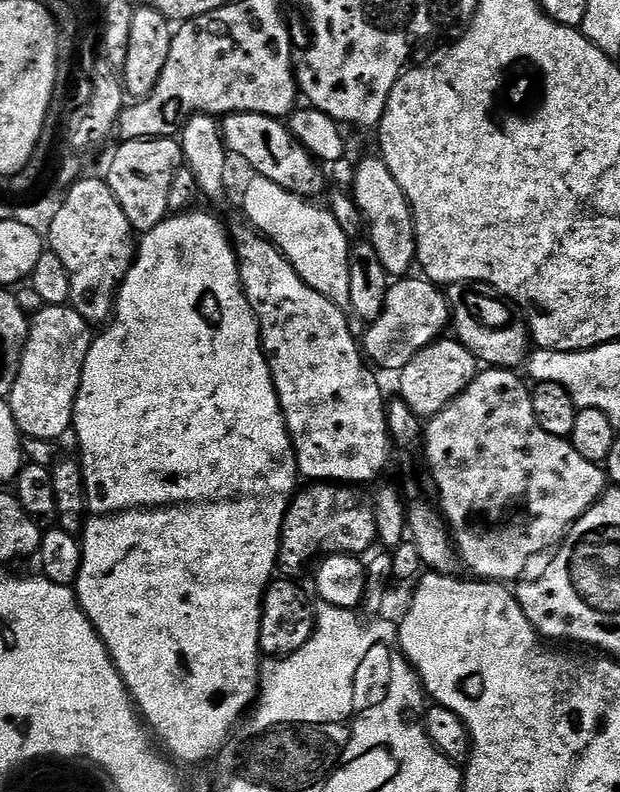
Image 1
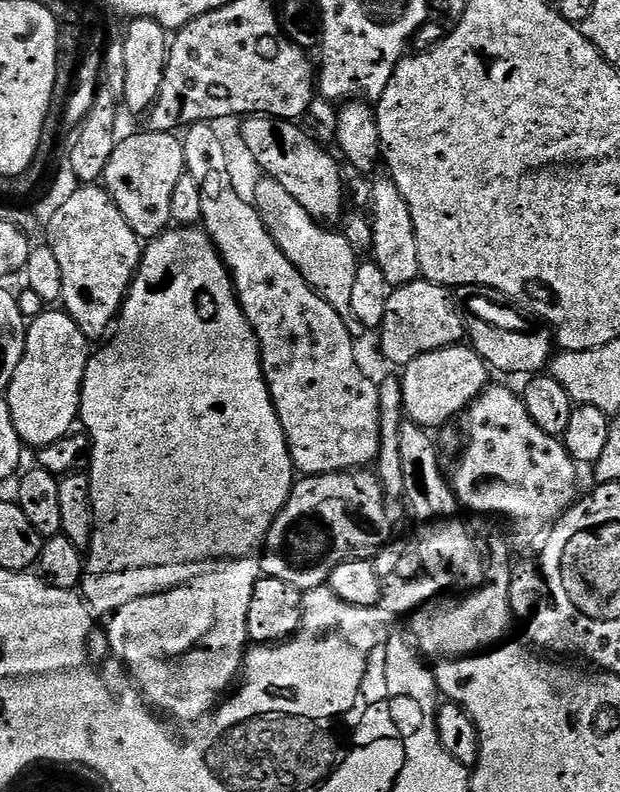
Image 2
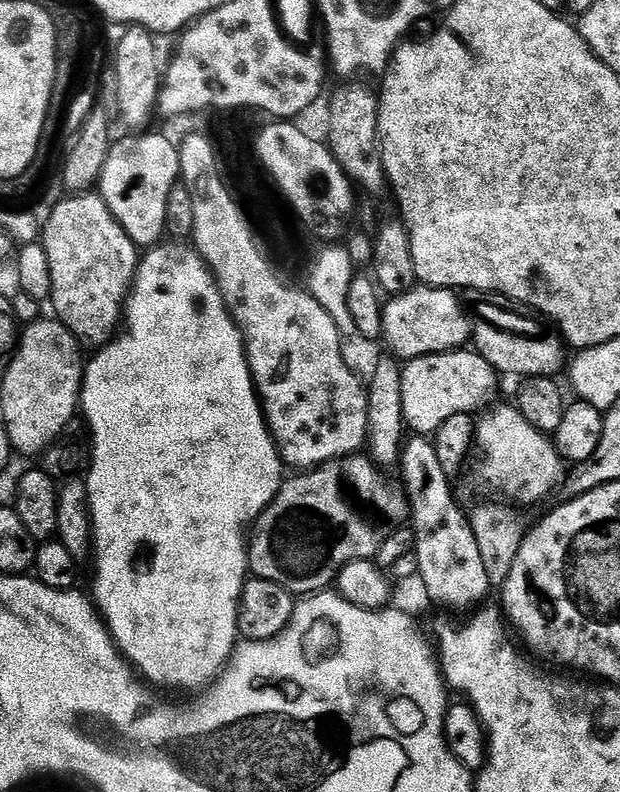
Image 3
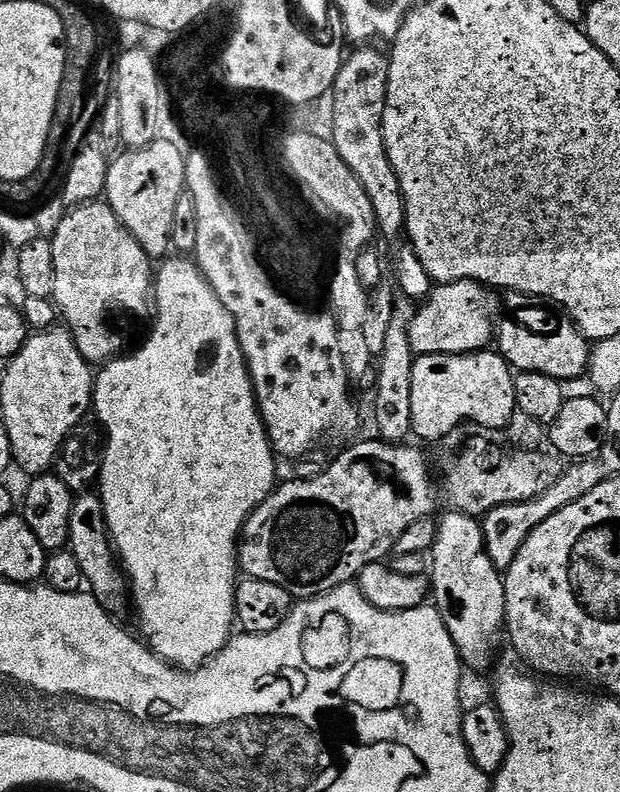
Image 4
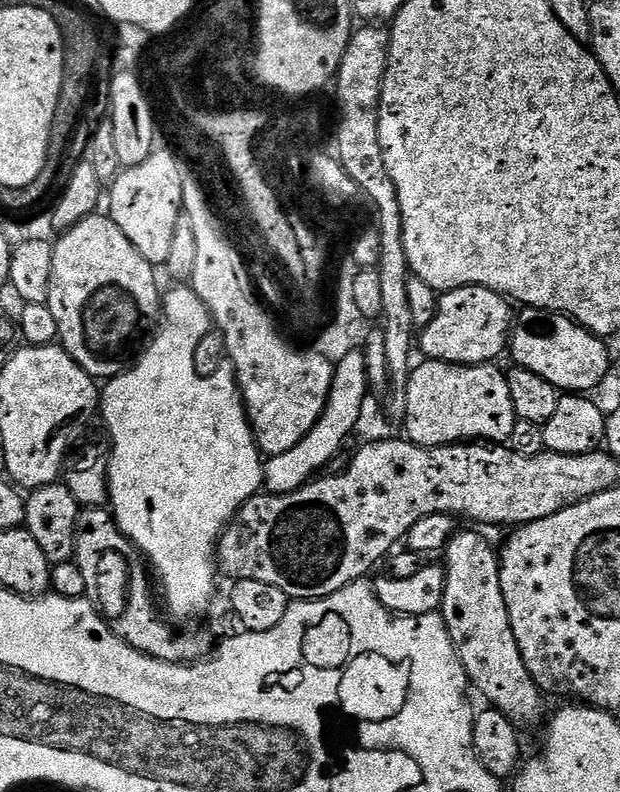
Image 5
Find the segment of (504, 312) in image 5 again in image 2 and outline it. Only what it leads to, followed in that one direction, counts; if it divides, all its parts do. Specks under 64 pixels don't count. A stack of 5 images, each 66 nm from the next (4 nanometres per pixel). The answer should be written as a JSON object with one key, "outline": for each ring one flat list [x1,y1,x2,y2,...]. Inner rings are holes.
{"outline":[[426,279,415,280,401,288,391,289,386,302,386,318,378,333,385,358,393,366,403,366,427,352,459,345,466,336,463,311,452,301,453,293]]}

